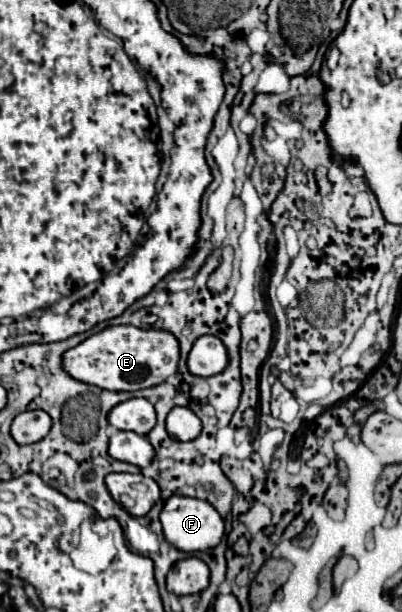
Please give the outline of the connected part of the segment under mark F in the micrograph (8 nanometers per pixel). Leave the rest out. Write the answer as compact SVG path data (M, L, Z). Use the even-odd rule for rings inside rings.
M179 495L165 501L165 507L161 511L161 525L163 525L165 539L175 549L187 551L187 553L207 551L207 549L217 547L221 543L221 539L223 539L223 533L225 533L223 519L215 511L215 507L211 507L207 501L193 499L193 497L179 497Z

